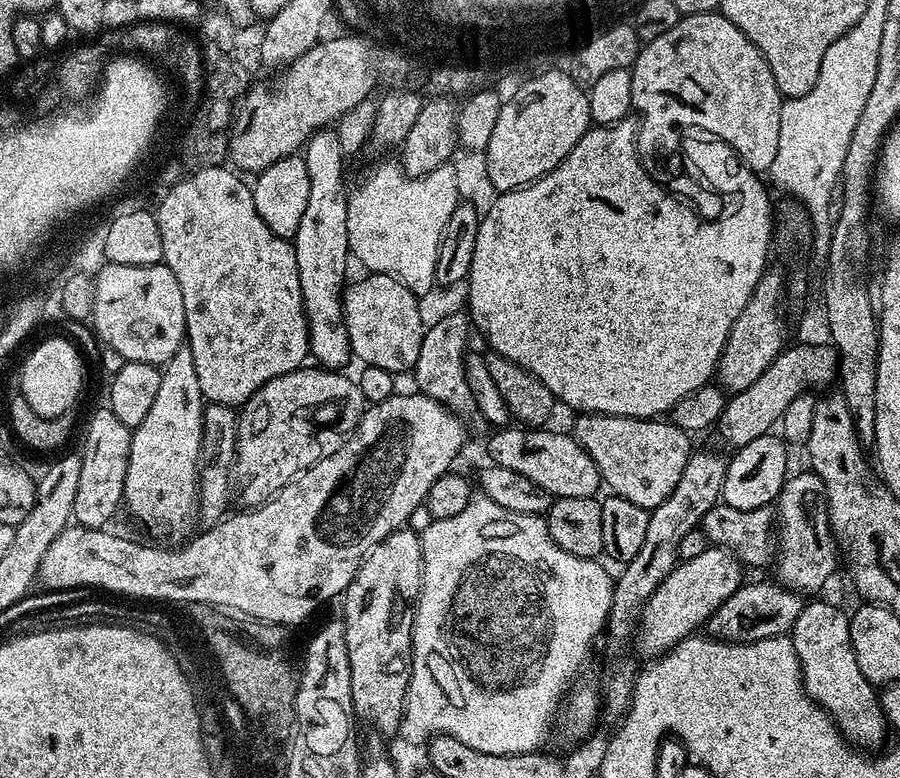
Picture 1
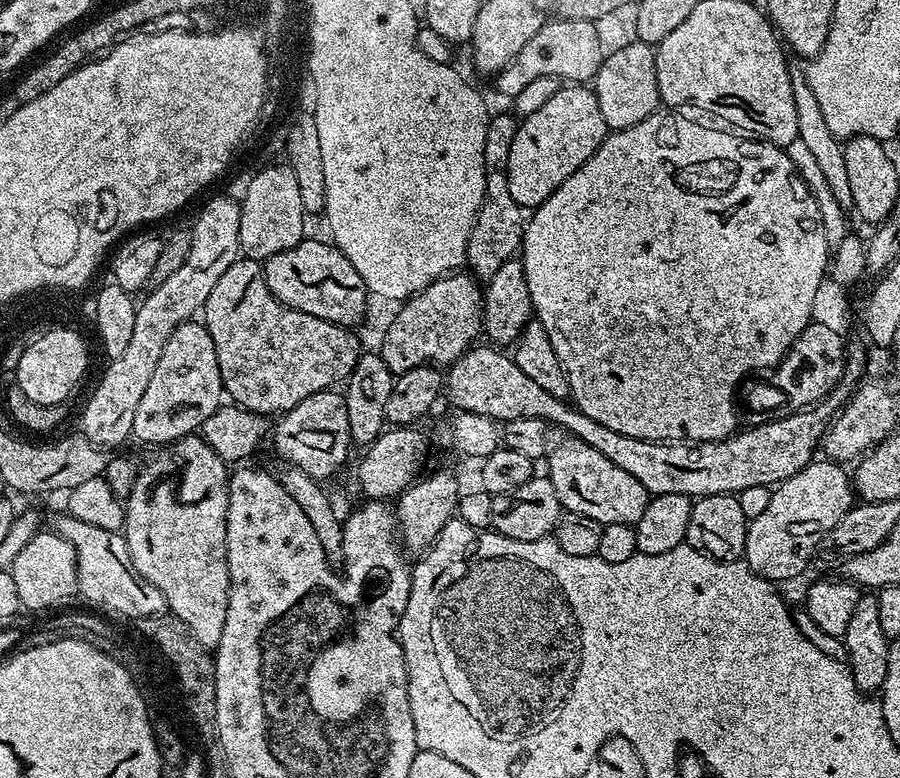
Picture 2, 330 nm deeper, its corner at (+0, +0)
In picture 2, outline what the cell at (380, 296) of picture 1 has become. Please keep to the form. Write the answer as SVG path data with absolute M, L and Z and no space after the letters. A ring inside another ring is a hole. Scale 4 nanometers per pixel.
M305 238L298 246L263 261L262 267L266 286L276 300L307 316L341 324L343 328L356 326L370 301L368 287L362 282L358 270L350 266L350 262L331 242L323 244L320 240Z

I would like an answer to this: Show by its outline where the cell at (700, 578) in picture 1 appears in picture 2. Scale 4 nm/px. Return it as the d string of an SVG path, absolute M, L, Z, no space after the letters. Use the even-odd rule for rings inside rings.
M816 458L811 464L798 470L798 474L786 478L771 489L770 506L766 506L766 510L762 510L758 518L748 521L742 560L751 572L767 580L781 582L780 580L792 580L807 570L816 547L825 543L828 533L834 530L834 526L838 526L840 519L854 506L852 481L849 473L847 471L844 473L840 468L843 467L839 463L827 458Z

